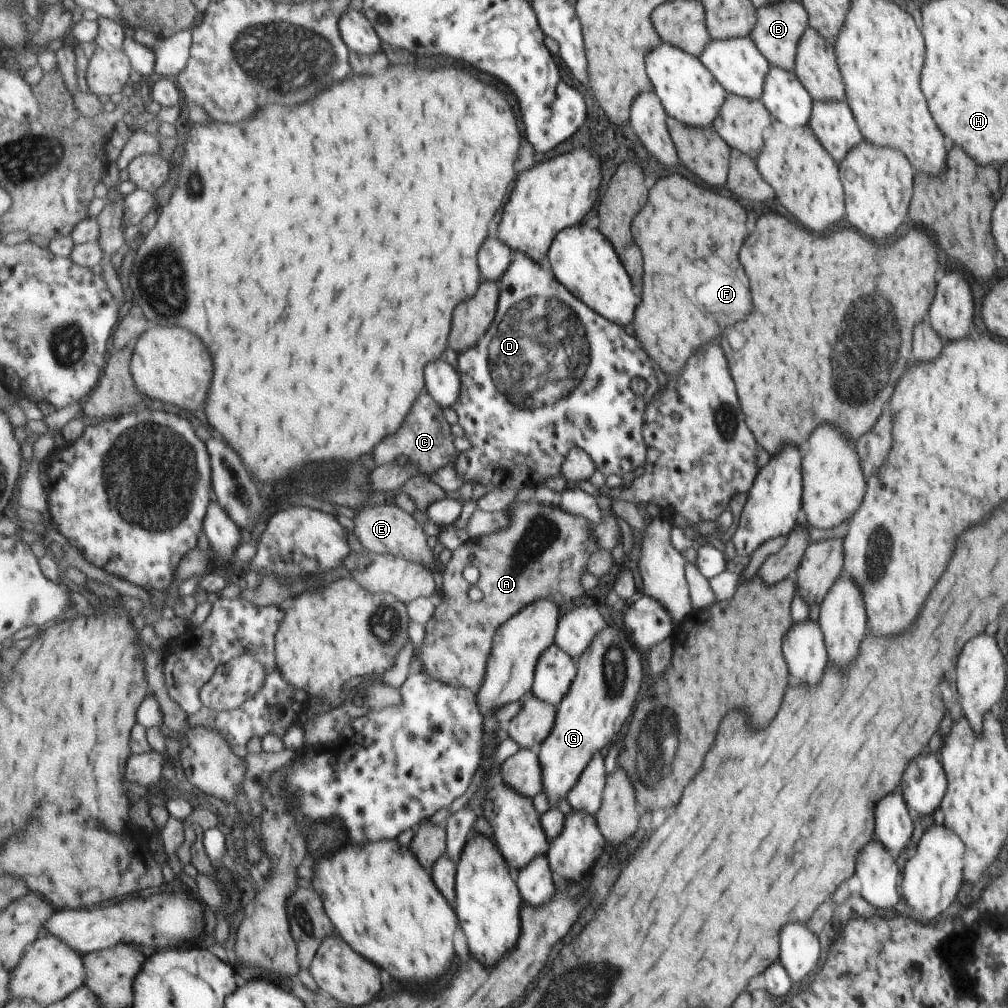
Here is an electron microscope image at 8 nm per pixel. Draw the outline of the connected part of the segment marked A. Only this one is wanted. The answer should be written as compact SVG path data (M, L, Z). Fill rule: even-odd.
M537 503L513 504L509 508L512 521L502 531L480 536L465 543L452 553L447 565L439 573L442 577L443 598L437 603L433 618L426 623L426 635L422 647L417 649L417 658L425 666L425 672L442 683L457 687L469 687L478 693L484 683L488 669L489 657L497 630L512 616L520 613L526 606L532 605L542 598L551 597L560 604L561 616L575 608L581 598L586 596L581 576L588 572L588 560L600 549L595 538L589 534L591 522L581 515L571 514L561 506L552 507ZM467 566L475 566L480 572L477 584L465 580L463 572ZM471 586L478 587L483 596L479 602L469 598Z

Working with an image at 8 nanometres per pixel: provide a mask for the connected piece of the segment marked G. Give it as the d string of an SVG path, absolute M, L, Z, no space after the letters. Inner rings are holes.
M604 628L577 658L578 675L558 706L556 725L539 754L544 770L544 792L551 808L560 804L577 784L589 761L617 740L625 722L632 720L637 696L643 688L643 660L626 632Z

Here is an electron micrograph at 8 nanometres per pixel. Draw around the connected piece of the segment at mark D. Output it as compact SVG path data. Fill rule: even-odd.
M517 251L507 272L499 280L501 289L500 304L498 306L496 320L491 328L481 337L479 344L465 349L458 355L458 370L462 378L462 389L459 400L455 402L453 409L458 416L458 424L463 428L471 448L465 451L452 462L452 467L465 482L472 482L485 486L487 492L500 488L532 487L541 485L546 478L563 476L562 464L568 454L575 447L586 450L595 461L597 470L605 477L615 474L623 478L628 472L637 468L644 468L648 462L648 443L645 442L644 424L649 401L657 392L657 379L651 369L652 359L643 343L634 335L631 336L623 325L611 322L608 318L601 316L596 310L587 306L576 294L573 294L566 286L563 286L554 275L551 267L543 266L527 253ZM633 378L642 378L646 381L647 388L644 393L635 394L631 390Z

